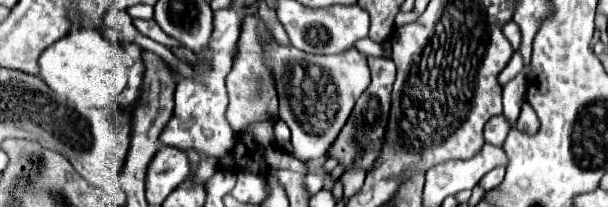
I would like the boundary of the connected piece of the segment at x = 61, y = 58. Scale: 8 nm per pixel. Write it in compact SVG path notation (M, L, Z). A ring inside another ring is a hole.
M78 27L68 37L62 37L50 45L38 59L40 79L58 95L68 97L70 101L84 101L90 107L112 107L126 87L128 61L124 51L108 41L102 29Z

